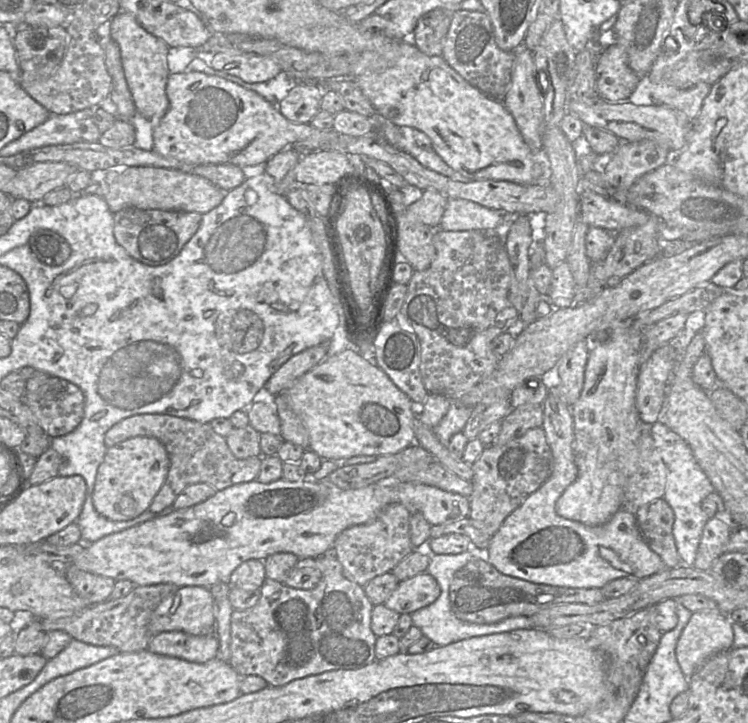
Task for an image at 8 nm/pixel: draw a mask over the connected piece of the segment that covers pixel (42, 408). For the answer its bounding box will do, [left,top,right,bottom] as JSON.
[20,377,85,438]

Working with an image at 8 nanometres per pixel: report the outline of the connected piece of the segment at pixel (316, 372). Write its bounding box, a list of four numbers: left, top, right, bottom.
[279,345,416,460]

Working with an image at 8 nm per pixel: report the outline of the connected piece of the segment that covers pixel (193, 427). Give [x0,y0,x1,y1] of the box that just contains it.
[104,414,261,513]

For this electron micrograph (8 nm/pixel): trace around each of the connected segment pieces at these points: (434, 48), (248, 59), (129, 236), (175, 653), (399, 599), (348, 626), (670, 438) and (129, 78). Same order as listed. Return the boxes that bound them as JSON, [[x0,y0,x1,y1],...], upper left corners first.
[[410,7,454,56],[211,49,282,83],[114,207,201,266],[148,631,219,664],[383,572,440,614],[229,552,377,687],[648,421,715,566],[110,11,170,128]]

